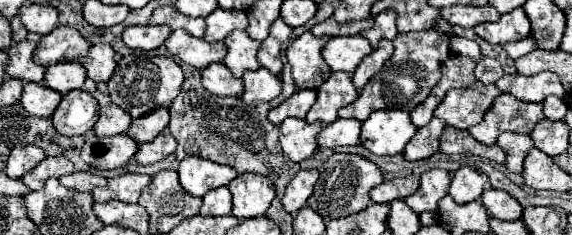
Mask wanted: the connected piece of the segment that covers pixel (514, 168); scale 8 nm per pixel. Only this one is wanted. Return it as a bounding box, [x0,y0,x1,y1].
[496,133,534,173]

